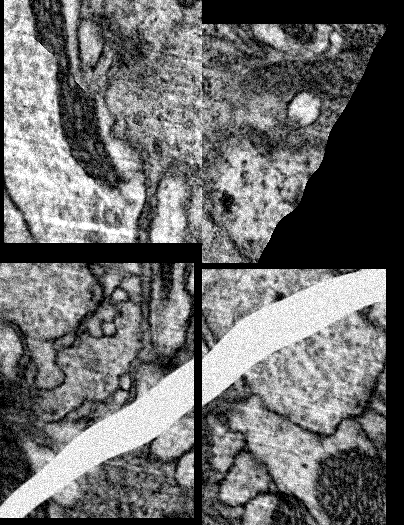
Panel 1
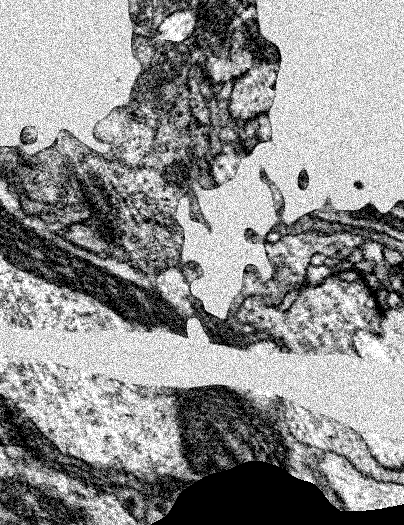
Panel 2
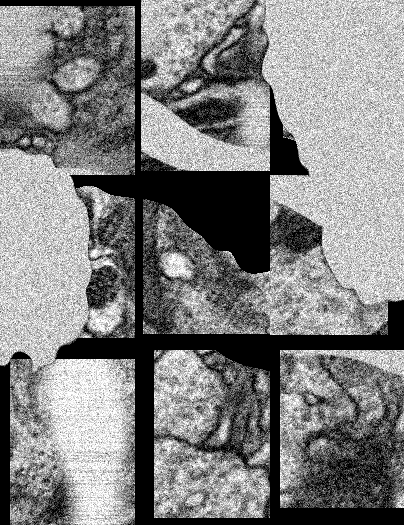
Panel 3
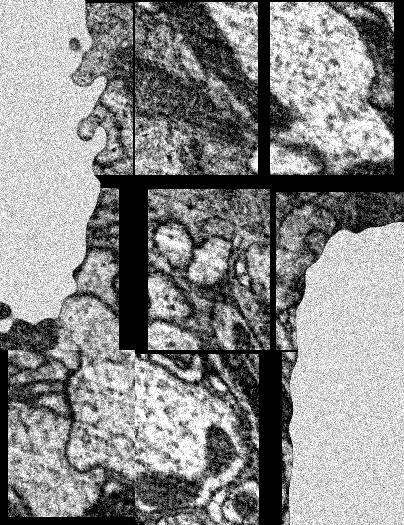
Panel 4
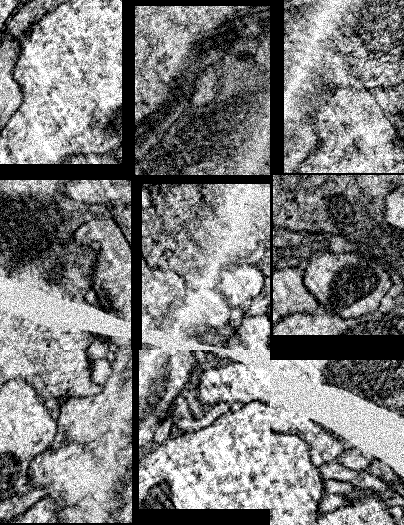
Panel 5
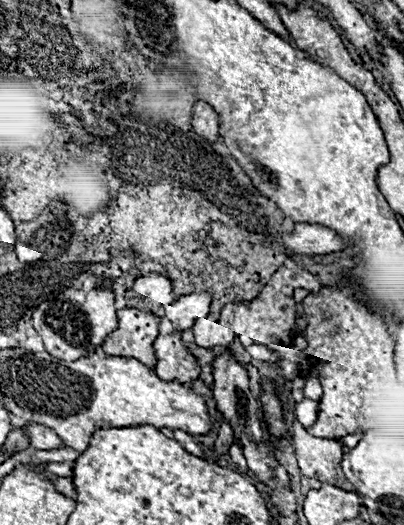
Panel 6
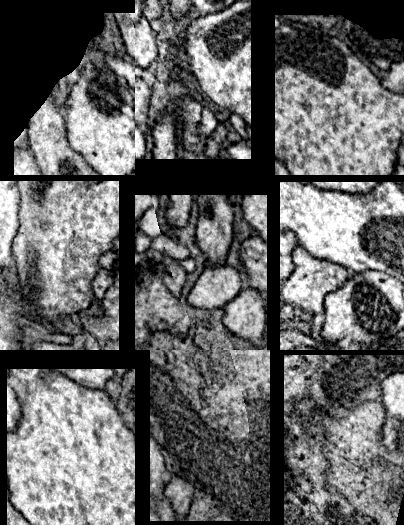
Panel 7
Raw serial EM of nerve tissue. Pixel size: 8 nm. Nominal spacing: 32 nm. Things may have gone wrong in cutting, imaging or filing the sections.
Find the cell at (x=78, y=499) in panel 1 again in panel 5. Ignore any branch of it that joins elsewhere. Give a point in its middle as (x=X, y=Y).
(x=115, y=189)

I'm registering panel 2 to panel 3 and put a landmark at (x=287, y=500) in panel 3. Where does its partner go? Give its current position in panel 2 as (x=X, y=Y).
(x=292, y=445)

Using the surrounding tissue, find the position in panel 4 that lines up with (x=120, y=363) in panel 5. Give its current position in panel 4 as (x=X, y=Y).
(x=281, y=333)

